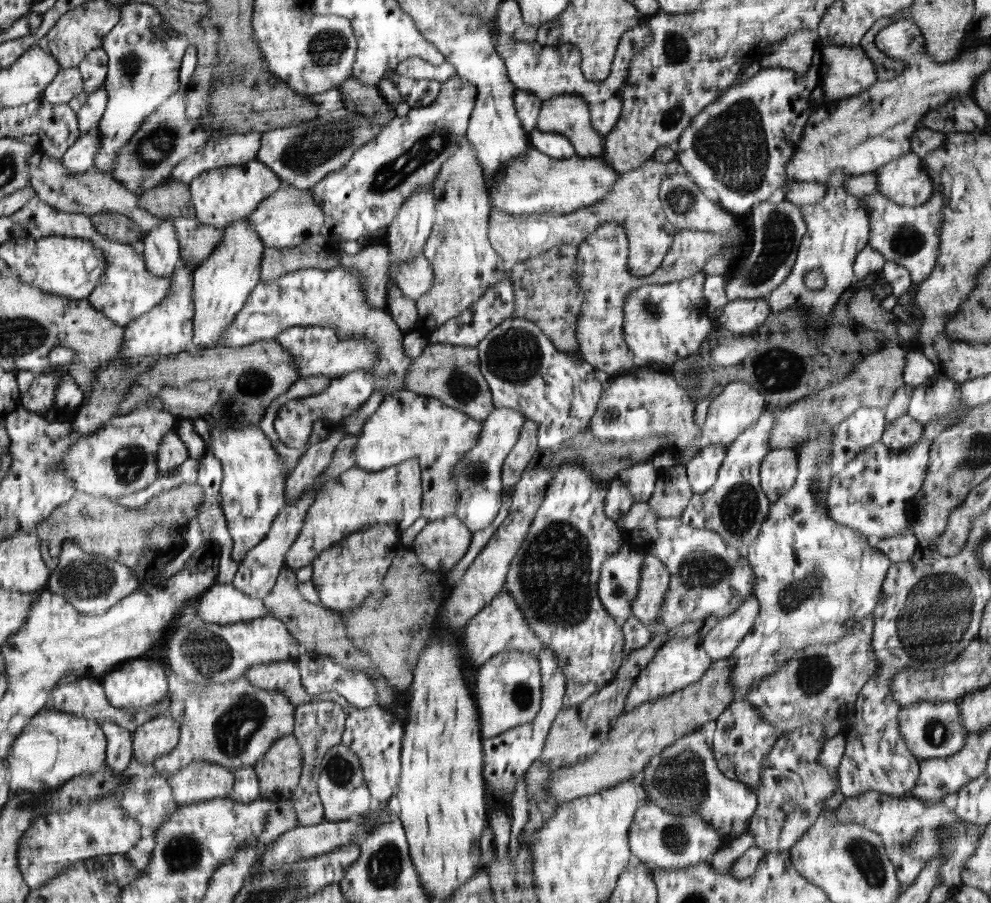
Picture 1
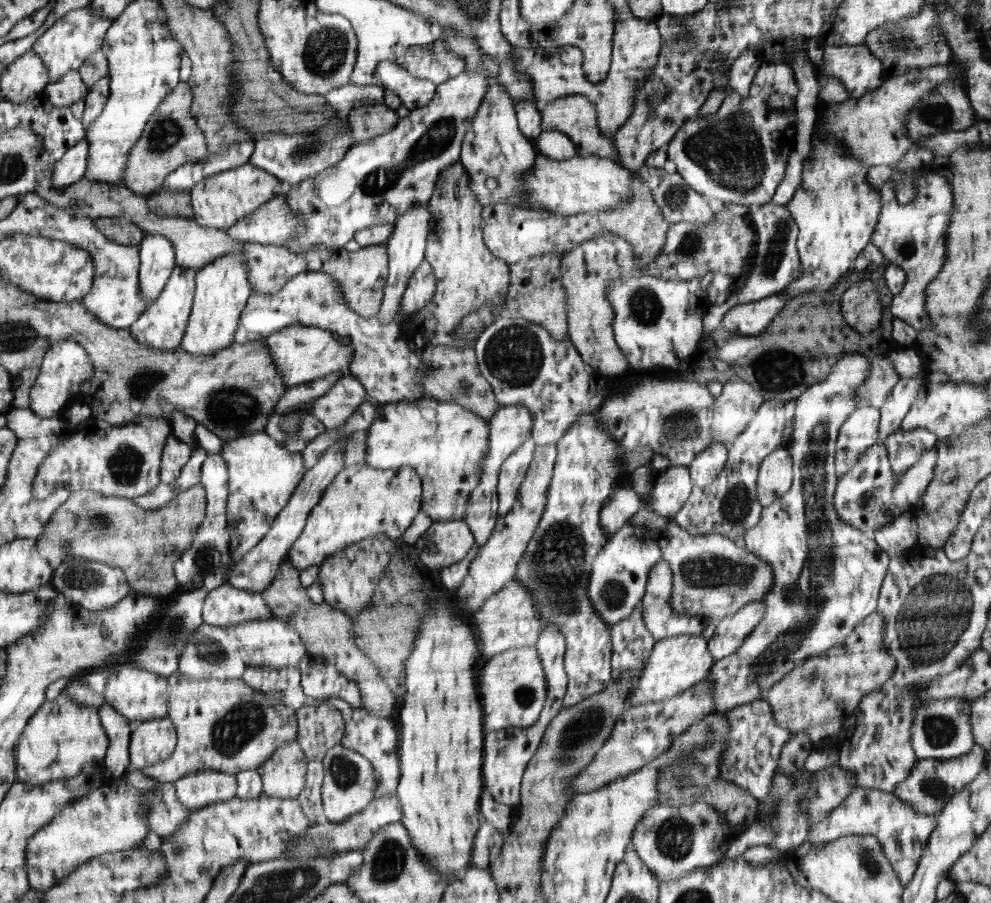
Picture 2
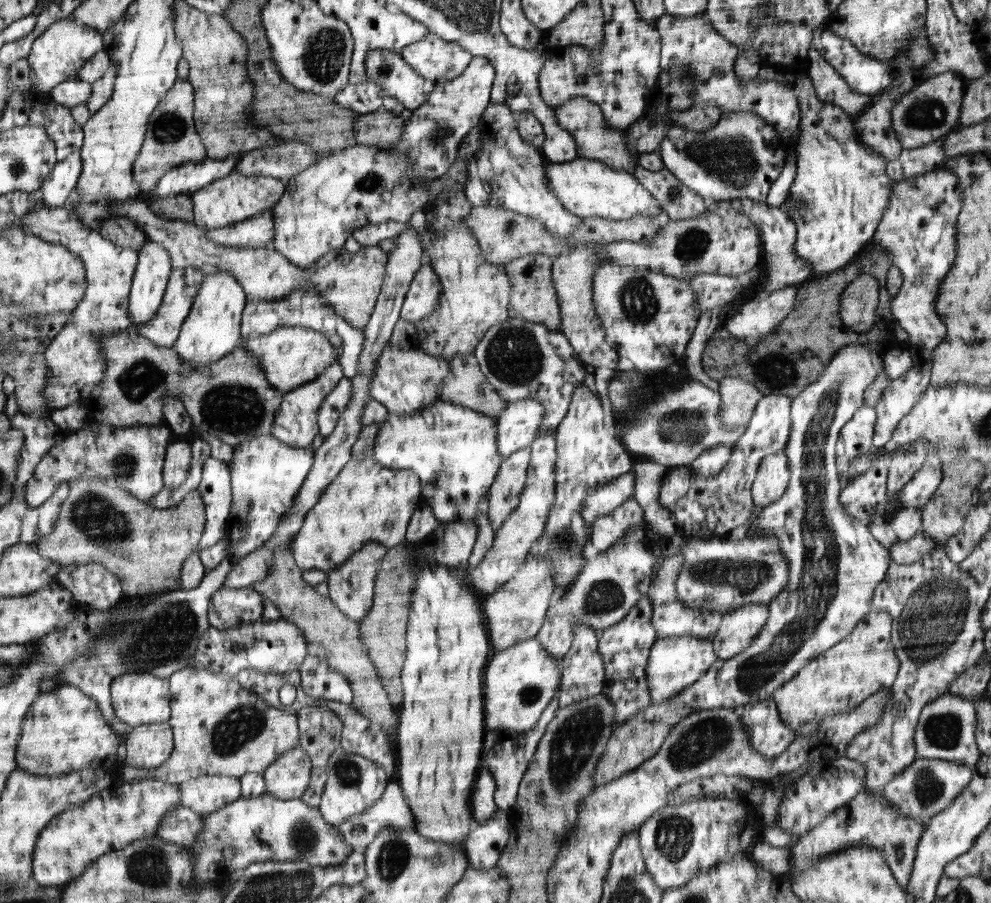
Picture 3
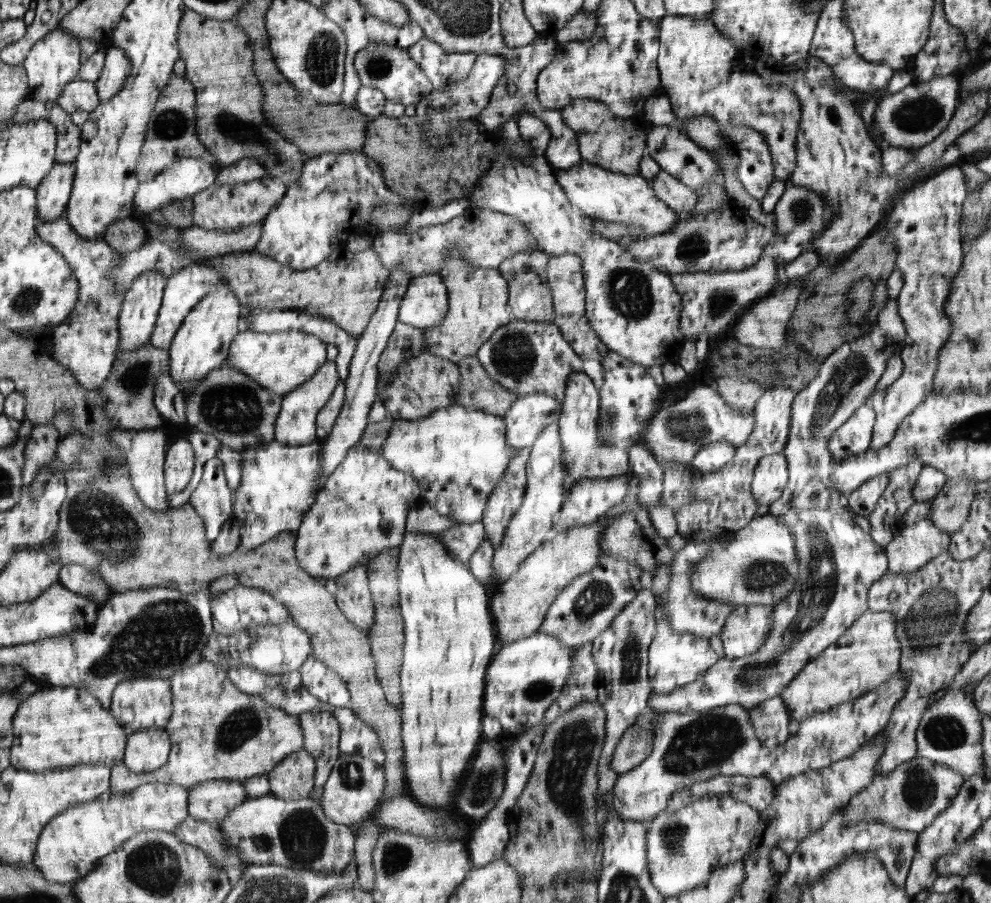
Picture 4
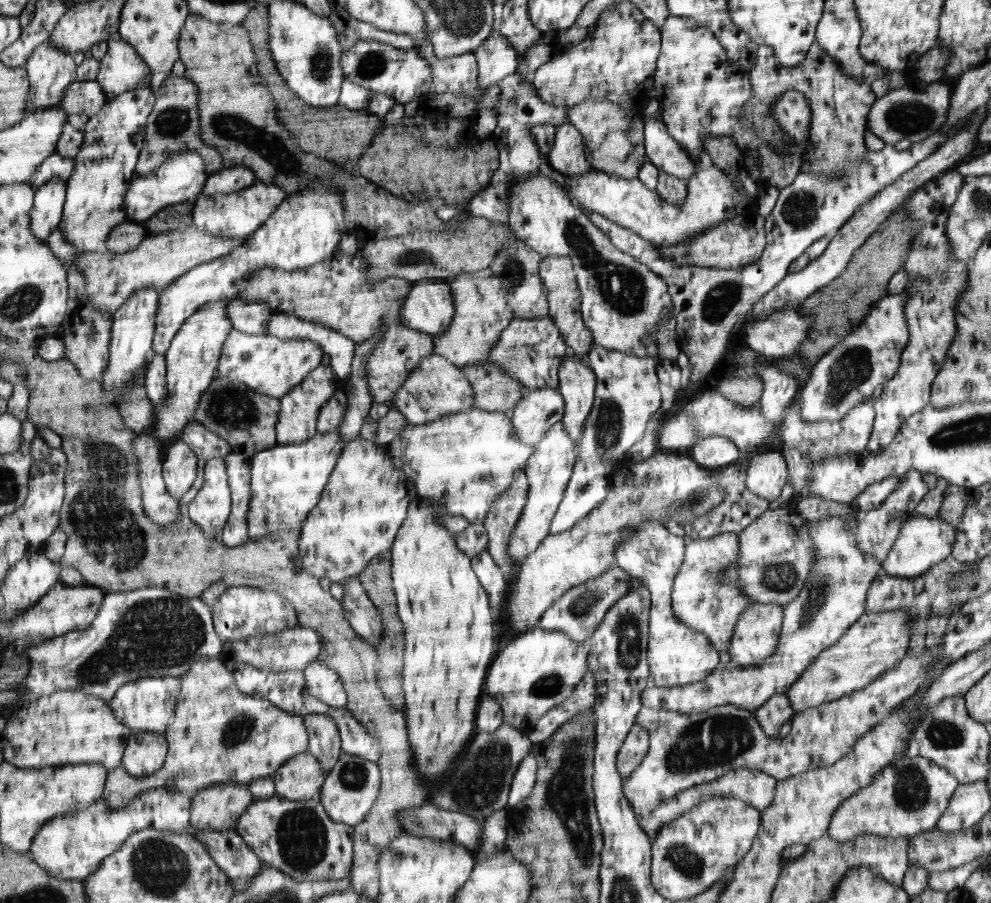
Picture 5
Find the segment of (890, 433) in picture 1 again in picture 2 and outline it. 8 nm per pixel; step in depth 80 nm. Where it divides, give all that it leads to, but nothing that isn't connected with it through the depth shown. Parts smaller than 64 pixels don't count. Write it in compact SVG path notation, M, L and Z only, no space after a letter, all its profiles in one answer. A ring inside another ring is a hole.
M898 428L881 441L881 444L891 464L891 471L895 475L901 475L919 460L923 450L934 446L936 441L935 435L923 428L912 428L906 432Z

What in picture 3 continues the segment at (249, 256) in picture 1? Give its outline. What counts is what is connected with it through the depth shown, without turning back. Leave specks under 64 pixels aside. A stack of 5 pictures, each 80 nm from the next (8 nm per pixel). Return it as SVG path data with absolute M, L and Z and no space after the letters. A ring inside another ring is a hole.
M226 272L204 273L200 292L194 298L187 318L181 323L180 334L175 338L172 350L185 365L205 367L229 355L240 343L240 316L246 303L244 289Z

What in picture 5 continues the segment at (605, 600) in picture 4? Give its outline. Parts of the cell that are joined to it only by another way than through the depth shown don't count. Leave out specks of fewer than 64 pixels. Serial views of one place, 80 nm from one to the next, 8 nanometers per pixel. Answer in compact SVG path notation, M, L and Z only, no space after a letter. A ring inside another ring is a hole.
M614 564L601 576L590 578L577 586L573 586L565 591L559 599L555 599L537 620L536 627L546 631L564 632L574 641L587 642L589 634L598 627L597 624L603 620L608 608L628 590L627 582L629 579L631 576Z

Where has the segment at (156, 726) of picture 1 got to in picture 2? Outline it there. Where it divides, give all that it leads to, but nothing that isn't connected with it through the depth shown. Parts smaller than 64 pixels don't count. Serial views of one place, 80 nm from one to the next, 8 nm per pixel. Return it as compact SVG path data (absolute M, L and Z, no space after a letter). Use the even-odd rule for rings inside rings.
M149 720L131 728L128 742L129 769L140 770L160 763L175 750L176 729L171 720Z

